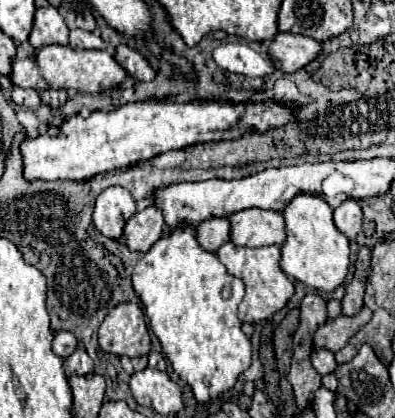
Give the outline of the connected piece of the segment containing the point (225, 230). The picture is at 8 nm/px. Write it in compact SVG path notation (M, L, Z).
M211 218L211 220L201 222L197 226L197 238L205 250L217 252L219 246L229 242L229 238L231 238L229 220L227 218Z

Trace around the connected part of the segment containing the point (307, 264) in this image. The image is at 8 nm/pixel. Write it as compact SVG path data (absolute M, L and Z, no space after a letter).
M297 194L283 210L287 242L281 246L281 270L297 282L321 292L333 292L345 282L351 264L349 238L333 222L333 208L315 194Z

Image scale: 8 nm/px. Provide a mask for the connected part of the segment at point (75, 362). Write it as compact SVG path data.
M77 348L69 358L65 358L65 374L67 378L75 374L89 374L93 372L93 360L85 352L85 348Z

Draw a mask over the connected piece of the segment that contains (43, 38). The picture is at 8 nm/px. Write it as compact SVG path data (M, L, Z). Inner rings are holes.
M53 6L37 8L29 44L33 48L43 48L49 44L61 44L61 46L69 44L69 28L63 16Z

